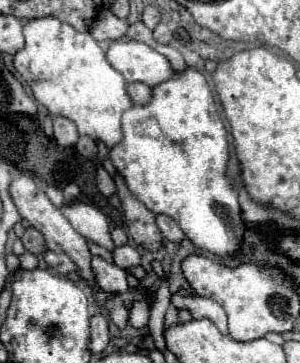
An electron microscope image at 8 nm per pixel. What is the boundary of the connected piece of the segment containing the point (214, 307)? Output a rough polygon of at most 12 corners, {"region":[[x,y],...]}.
{"region":[[174,294],[172,304],[192,318],[212,320],[228,334],[226,312],[212,298]]}

